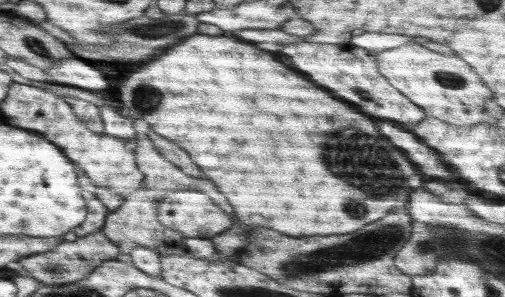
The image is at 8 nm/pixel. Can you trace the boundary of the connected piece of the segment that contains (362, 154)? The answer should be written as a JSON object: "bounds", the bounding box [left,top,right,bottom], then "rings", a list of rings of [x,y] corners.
{"bounds":[120,34,414,255],"rings":[[[196,34],[196,36],[184,38],[176,46],[168,48],[164,54],[150,60],[148,66],[138,66],[136,70],[132,70],[124,78],[124,82],[120,84],[120,100],[126,106],[128,116],[142,118],[144,122],[150,124],[150,128],[156,134],[160,134],[168,140],[174,140],[180,148],[186,148],[190,158],[204,170],[202,174],[206,178],[210,178],[218,188],[222,188],[220,192],[226,196],[226,200],[234,208],[236,218],[258,216],[258,218],[252,218],[252,220],[258,220],[258,222],[233,222],[232,228],[226,233],[210,238],[218,254],[234,255],[242,249],[247,244],[248,239],[244,235],[246,235],[248,229],[252,229],[252,226],[272,228],[272,230],[278,230],[278,232],[286,232],[286,235],[306,234],[306,236],[310,236],[310,234],[318,234],[318,236],[328,236],[328,234],[356,232],[362,226],[366,226],[370,222],[377,222],[388,216],[388,213],[399,209],[402,202],[398,202],[398,194],[408,192],[408,188],[410,188],[408,178],[414,174],[414,166],[408,160],[404,160],[404,154],[394,144],[390,144],[390,152],[388,152],[388,140],[378,132],[378,128],[370,120],[370,116],[364,118],[364,114],[350,108],[350,104],[346,104],[342,100],[336,100],[334,96],[326,94],[322,88],[318,88],[316,84],[306,80],[302,74],[290,70],[286,64],[276,60],[274,54],[264,52],[264,50],[244,42],[244,40],[236,40],[236,38],[230,38],[230,36],[202,36],[202,34]]]}

